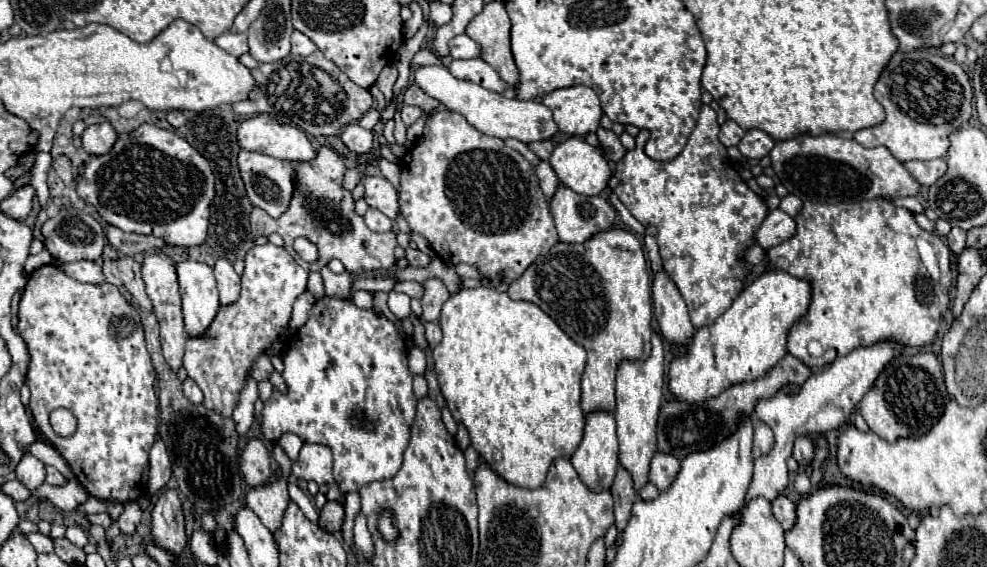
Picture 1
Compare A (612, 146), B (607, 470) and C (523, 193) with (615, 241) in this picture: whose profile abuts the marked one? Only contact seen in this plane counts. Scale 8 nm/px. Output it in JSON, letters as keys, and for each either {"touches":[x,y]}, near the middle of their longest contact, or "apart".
{"A":"apart","B":{"touches":[600,408]},"C":{"touches":[534,261]}}

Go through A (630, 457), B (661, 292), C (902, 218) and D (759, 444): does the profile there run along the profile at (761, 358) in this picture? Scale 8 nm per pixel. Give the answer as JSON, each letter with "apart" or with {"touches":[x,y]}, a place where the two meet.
{"A":{"touches":[666,380]},"B":{"touches":[691,339]},"C":{"touches":[809,303]},"D":"apart"}

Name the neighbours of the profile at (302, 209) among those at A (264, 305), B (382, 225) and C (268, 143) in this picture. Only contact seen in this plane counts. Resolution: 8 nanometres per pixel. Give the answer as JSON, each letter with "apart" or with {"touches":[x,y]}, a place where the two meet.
{"A":{"touches":[295,259]},"B":{"touches":[372,230]},"C":{"touches":[309,159]}}

